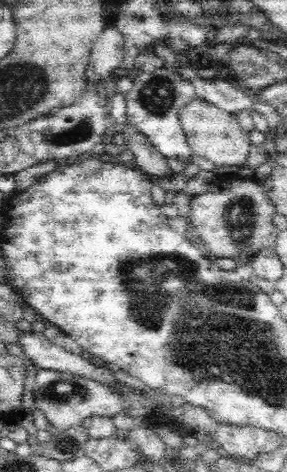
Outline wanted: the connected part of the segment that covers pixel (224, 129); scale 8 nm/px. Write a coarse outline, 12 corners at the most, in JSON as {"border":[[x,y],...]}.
{"border":[[198,96],[179,116],[192,153],[243,166],[252,142],[236,115]]}

